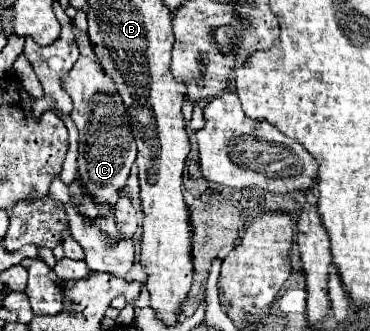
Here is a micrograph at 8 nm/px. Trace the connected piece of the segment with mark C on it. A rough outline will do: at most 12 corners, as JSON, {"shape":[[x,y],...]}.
{"shape":[[98,61],[64,75],[82,185],[114,203],[136,161],[126,107]]}

